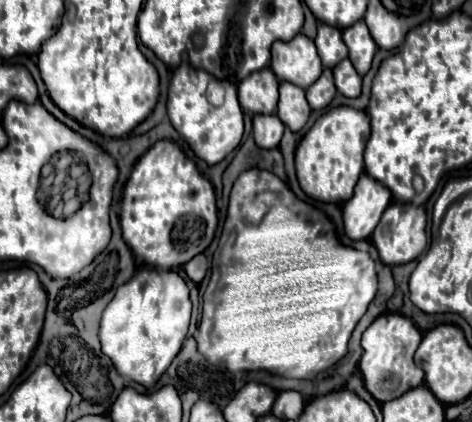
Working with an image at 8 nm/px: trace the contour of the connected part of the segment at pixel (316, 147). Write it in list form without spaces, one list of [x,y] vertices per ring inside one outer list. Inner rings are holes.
[[[336,106],[320,116],[296,150],[296,174],[302,190],[322,202],[342,204],[354,194],[354,184],[364,170],[364,146],[370,138],[370,120],[366,112],[350,106]]]

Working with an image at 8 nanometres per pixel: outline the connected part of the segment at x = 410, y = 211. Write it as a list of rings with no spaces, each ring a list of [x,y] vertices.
[[[392,202],[390,208],[382,214],[382,220],[378,222],[378,228],[374,228],[370,236],[372,244],[376,246],[380,260],[388,266],[394,264],[406,264],[420,256],[420,252],[426,248],[426,212],[422,206],[414,206],[410,202]]]

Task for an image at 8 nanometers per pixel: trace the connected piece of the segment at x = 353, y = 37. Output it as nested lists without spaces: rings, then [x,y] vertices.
[[[358,20],[356,24],[344,28],[342,40],[348,46],[348,52],[350,52],[348,58],[352,60],[356,72],[360,76],[364,76],[370,70],[370,64],[372,64],[372,58],[376,52],[376,44],[374,44],[364,20]]]

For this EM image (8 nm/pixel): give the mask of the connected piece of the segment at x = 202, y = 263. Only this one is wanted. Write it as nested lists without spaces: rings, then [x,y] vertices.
[[[204,254],[194,256],[194,260],[190,260],[190,262],[184,264],[184,272],[188,274],[188,278],[192,282],[198,284],[204,278],[204,274],[206,274],[206,256]]]

